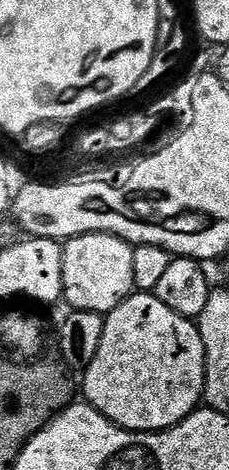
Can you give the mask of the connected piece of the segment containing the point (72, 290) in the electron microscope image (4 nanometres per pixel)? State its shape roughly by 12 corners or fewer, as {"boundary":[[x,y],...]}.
{"boundary":[[115,235],[62,243],[67,308],[107,316],[130,295],[134,247]]}

